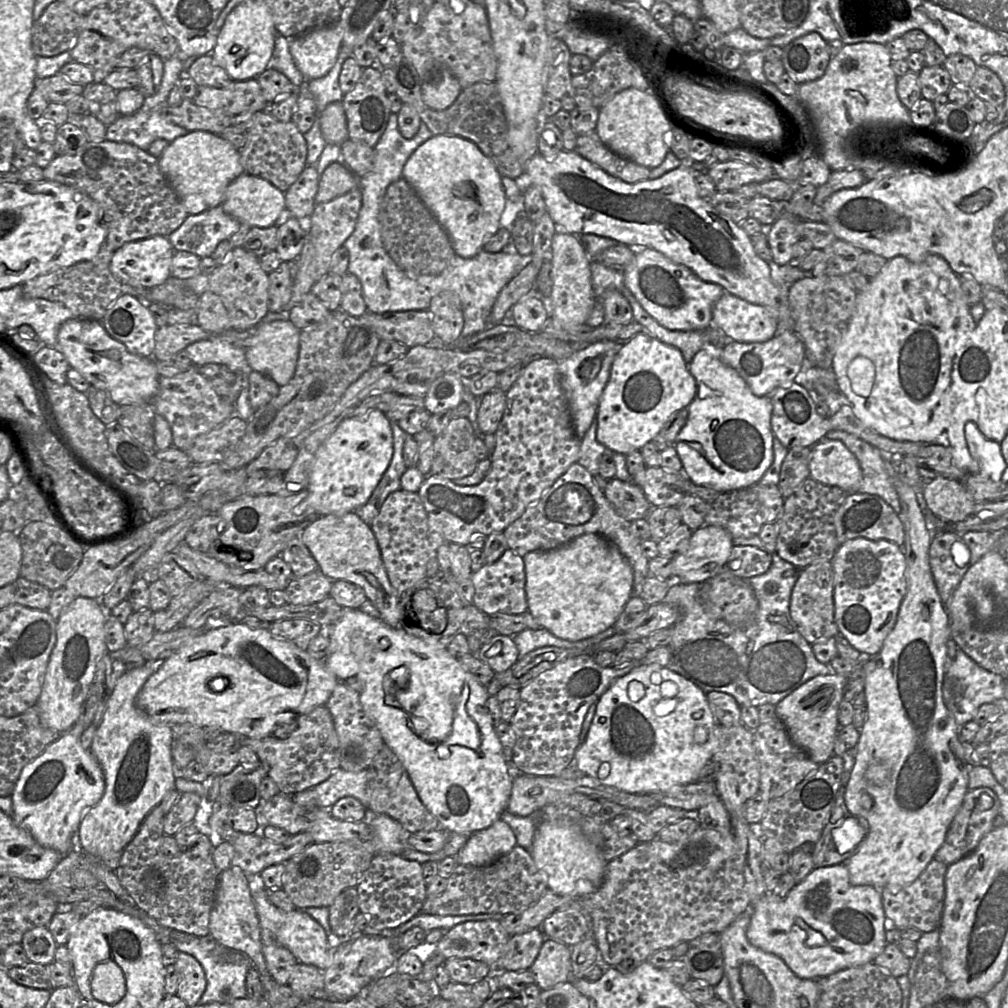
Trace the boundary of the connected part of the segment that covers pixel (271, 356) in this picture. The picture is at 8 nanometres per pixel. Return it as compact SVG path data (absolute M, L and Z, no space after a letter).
M289 319L259 324L255 328L256 344L245 352L248 364L280 387L287 385L296 370L301 330Z

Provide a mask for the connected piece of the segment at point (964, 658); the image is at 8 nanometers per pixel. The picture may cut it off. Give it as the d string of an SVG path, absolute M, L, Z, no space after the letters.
M957 648L955 657L949 660L946 669L942 685L943 702L953 715L956 723L962 726L973 720L982 704L992 703L996 699L1006 697L1006 682L1000 675L982 668L963 650Z

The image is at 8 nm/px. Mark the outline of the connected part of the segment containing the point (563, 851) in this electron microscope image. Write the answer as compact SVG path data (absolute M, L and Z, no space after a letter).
M558 821L537 824L530 855L538 870L547 878L547 890L561 896L594 893L603 883L608 863L602 851L578 831L576 825Z

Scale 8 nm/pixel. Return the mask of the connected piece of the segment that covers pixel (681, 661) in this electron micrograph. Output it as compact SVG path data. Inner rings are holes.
M774 551L770 569L747 580L759 605L755 615L743 626L733 626L711 612L708 582L671 585L662 602L677 607L679 617L670 627L671 659L666 667L705 693L727 693L739 706L753 707L776 705L811 678L831 674L830 667L816 659L812 644L800 634L790 614L791 596L799 572L799 568ZM768 584L777 585L777 591L770 594Z

